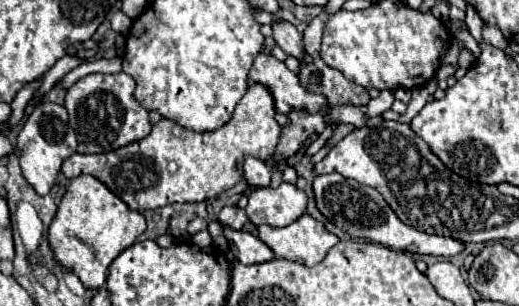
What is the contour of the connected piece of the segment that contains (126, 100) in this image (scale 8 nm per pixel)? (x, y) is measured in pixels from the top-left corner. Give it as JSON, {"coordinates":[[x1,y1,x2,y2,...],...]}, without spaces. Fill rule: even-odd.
{"coordinates":[[89,74,75,82,65,96,65,108,69,112,69,124,77,132,79,154,111,152,125,144,137,142,151,132,147,110,135,100,135,80,125,74]]}

